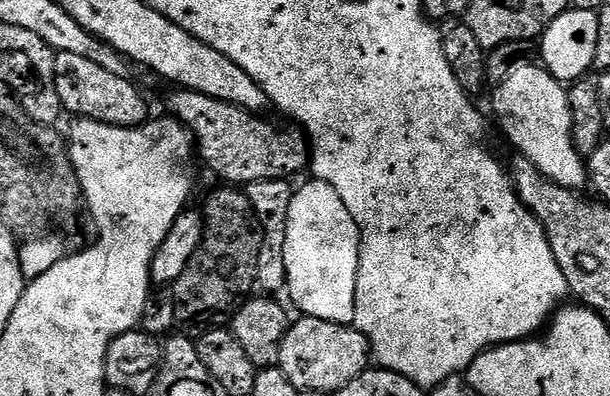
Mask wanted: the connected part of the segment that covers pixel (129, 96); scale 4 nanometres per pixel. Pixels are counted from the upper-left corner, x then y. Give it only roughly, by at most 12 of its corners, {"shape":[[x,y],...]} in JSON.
{"shape":[[56,53],[55,87],[76,119],[133,128],[144,91],[106,68]]}

